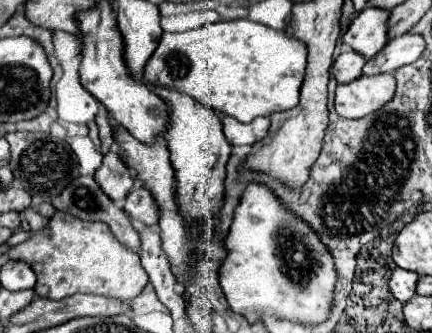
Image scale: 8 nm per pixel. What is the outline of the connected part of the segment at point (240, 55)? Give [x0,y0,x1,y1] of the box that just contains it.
[143,19,307,123]

